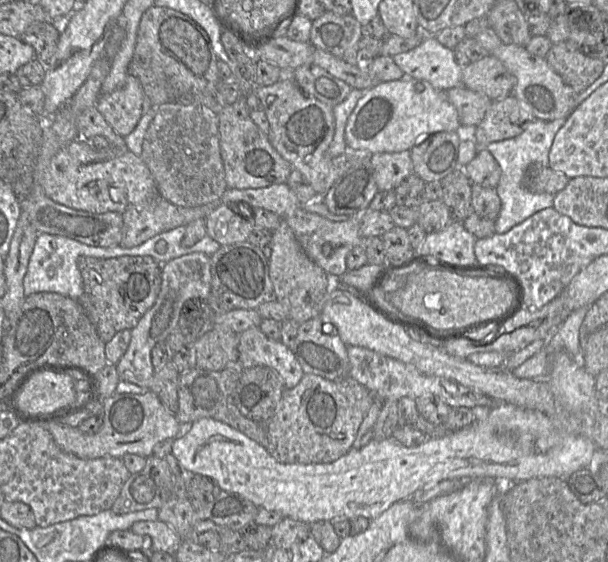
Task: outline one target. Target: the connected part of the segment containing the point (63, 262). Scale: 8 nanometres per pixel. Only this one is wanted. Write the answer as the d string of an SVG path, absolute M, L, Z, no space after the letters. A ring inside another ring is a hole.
M179 226L172 230L160 233L148 239L144 243L132 248L123 248L120 246L89 246L64 236L38 233L34 248L29 258L27 271L23 278L24 295L28 296L36 292L56 292L73 299L78 299L82 293L82 276L77 267L77 259L79 256L89 256L98 259L110 259L123 256L151 256L161 264L165 264L168 261L178 258L182 255L196 252L201 252L211 256L221 246L218 242L206 235L193 246L183 247L181 245L181 241L185 232L186 226ZM160 240L164 240L167 245L167 251L164 254L160 254L155 248L157 242Z

